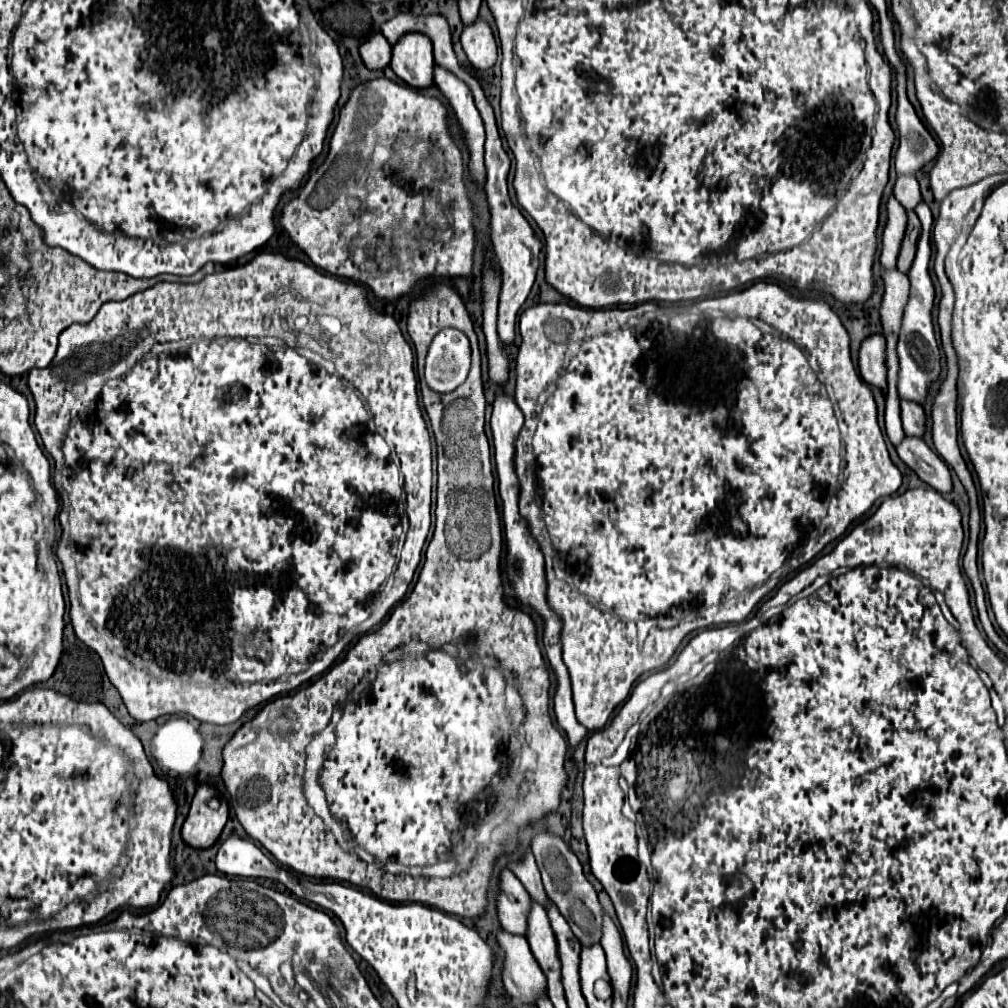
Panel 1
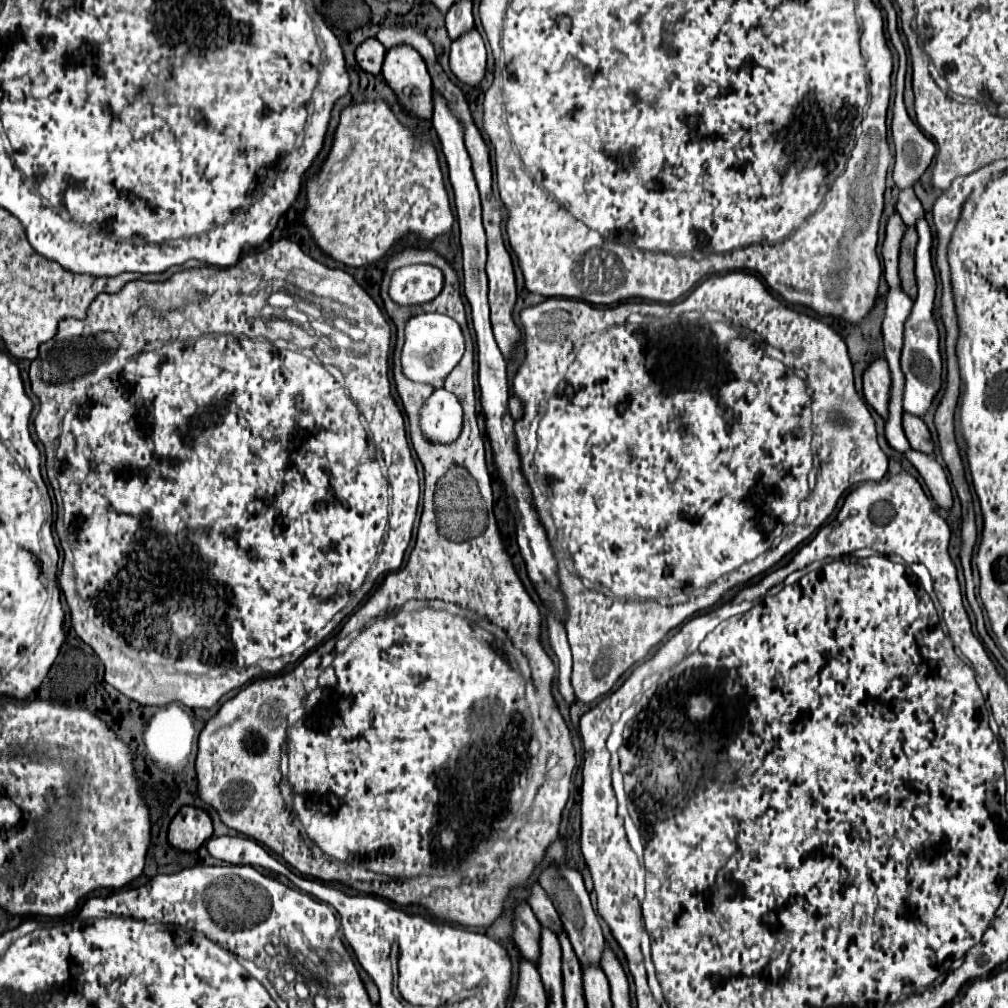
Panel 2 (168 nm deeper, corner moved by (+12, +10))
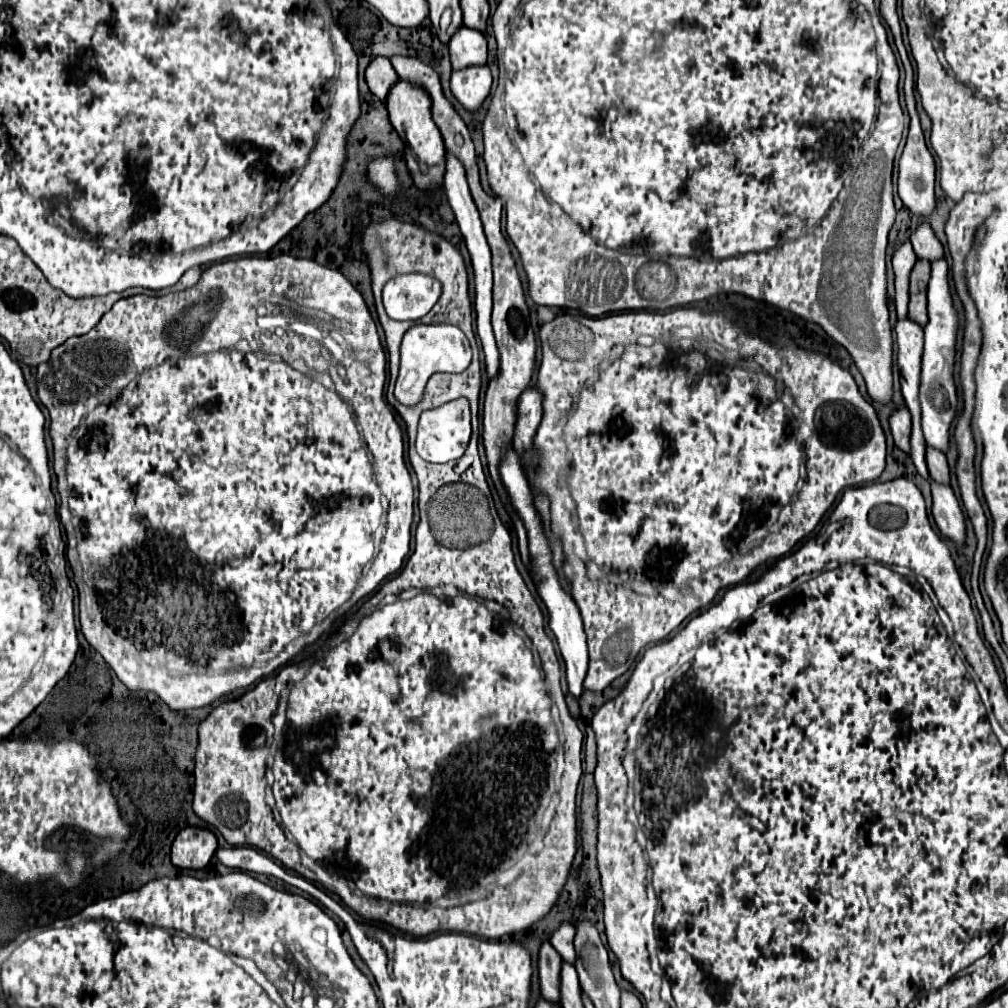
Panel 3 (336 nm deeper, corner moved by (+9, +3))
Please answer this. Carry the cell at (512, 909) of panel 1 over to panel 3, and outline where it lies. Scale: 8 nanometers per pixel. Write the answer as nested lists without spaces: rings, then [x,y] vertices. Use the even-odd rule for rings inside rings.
[[[546,941],[540,947],[538,955],[538,973],[540,973],[540,991],[542,997],[554,1005],[560,1005],[560,969],[562,957],[558,951]]]

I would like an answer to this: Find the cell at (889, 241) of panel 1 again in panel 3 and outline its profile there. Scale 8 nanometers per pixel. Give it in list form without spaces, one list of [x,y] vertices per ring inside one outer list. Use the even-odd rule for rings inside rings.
[[[906,241],[904,245],[900,245],[892,257],[892,265],[894,265],[894,273],[896,273],[896,313],[898,319],[904,319],[908,315],[908,277],[910,277],[910,269],[914,267],[916,257],[912,251],[912,245]]]

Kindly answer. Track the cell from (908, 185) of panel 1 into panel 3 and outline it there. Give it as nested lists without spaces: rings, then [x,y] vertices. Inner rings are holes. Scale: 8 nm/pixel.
[[[920,223],[920,227],[912,233],[910,237],[914,253],[918,259],[926,259],[926,261],[938,261],[944,257],[944,249],[940,245],[940,241],[934,237],[932,229],[928,223]]]

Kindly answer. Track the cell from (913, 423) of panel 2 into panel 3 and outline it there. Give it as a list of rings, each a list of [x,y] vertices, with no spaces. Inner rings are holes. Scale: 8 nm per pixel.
[[[928,447],[926,461],[928,461],[930,479],[936,481],[936,483],[942,483],[942,485],[950,485],[950,469],[948,469],[948,463],[946,463],[946,455]]]

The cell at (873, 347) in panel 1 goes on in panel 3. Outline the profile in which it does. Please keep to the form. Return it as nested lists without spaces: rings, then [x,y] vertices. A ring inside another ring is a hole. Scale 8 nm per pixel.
[[[906,407],[898,409],[892,417],[890,417],[890,429],[892,429],[892,437],[898,449],[902,449],[904,453],[910,455],[910,413]]]

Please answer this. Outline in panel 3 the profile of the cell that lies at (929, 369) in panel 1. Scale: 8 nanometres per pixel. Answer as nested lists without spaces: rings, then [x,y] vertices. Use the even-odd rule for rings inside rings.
[[[946,261],[932,263],[932,275],[928,283],[928,325],[924,327],[924,357],[922,357],[922,431],[926,443],[942,453],[950,447],[950,427],[958,411],[958,391],[954,383],[954,357],[956,357],[956,337],[958,337],[958,313],[952,303],[948,285],[948,265]]]

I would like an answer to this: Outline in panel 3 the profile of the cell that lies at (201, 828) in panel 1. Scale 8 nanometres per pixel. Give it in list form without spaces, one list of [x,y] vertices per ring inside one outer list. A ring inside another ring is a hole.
[[[186,827],[172,843],[172,863],[180,869],[204,869],[214,857],[218,843],[208,829]]]

